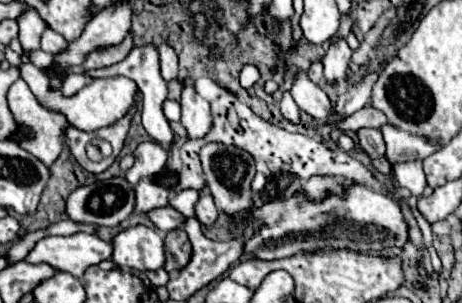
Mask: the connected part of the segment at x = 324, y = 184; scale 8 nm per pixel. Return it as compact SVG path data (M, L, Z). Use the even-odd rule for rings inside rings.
M312 175L306 183L302 183L298 187L298 191L302 191L306 195L308 201L314 203L322 203L328 195L336 195L336 197L344 197L344 191L354 185L352 179L336 179L332 175Z

